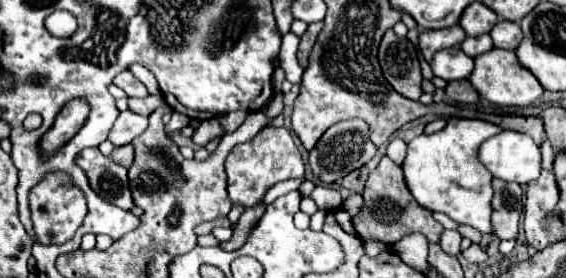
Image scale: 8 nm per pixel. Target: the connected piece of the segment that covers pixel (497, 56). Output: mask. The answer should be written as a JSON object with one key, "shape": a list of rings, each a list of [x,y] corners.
{"shape":[[[492,49],[486,51],[484,55],[478,55],[474,59],[474,73],[470,73],[468,77],[470,85],[474,85],[474,89],[478,91],[478,95],[482,99],[488,99],[494,105],[532,105],[540,95],[542,95],[542,85],[536,81],[536,77],[522,69],[516,53],[514,51],[506,51],[506,49]]]}

